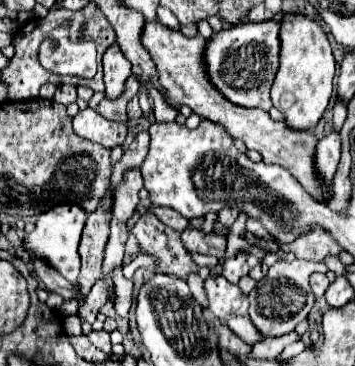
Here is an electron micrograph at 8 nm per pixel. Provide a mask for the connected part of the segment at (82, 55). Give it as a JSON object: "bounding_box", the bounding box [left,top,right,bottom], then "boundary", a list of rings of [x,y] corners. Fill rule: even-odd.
{"bounding_box":[37,23,97,77],"boundary":[[[63,23],[57,29],[51,29],[41,45],[39,45],[39,53],[37,59],[39,63],[55,73],[63,73],[63,75],[79,75],[79,77],[95,77],[97,73],[97,51],[95,51],[95,43],[93,41],[71,41],[69,39],[69,23]],[[57,39],[57,51],[53,51],[51,41]]]}

